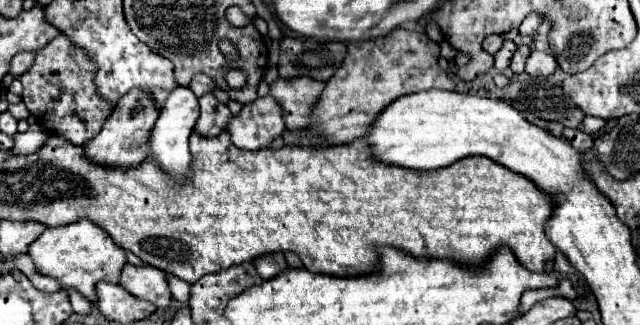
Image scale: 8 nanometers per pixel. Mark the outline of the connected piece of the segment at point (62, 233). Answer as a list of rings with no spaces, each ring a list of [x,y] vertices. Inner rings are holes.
[[[79,219],[71,225],[45,229],[43,235],[29,247],[29,257],[37,265],[41,275],[49,275],[57,279],[63,287],[71,287],[85,295],[91,303],[97,301],[97,283],[109,281],[117,283],[121,277],[121,267],[127,265],[125,249],[113,243],[111,235],[91,223],[89,219]]]

